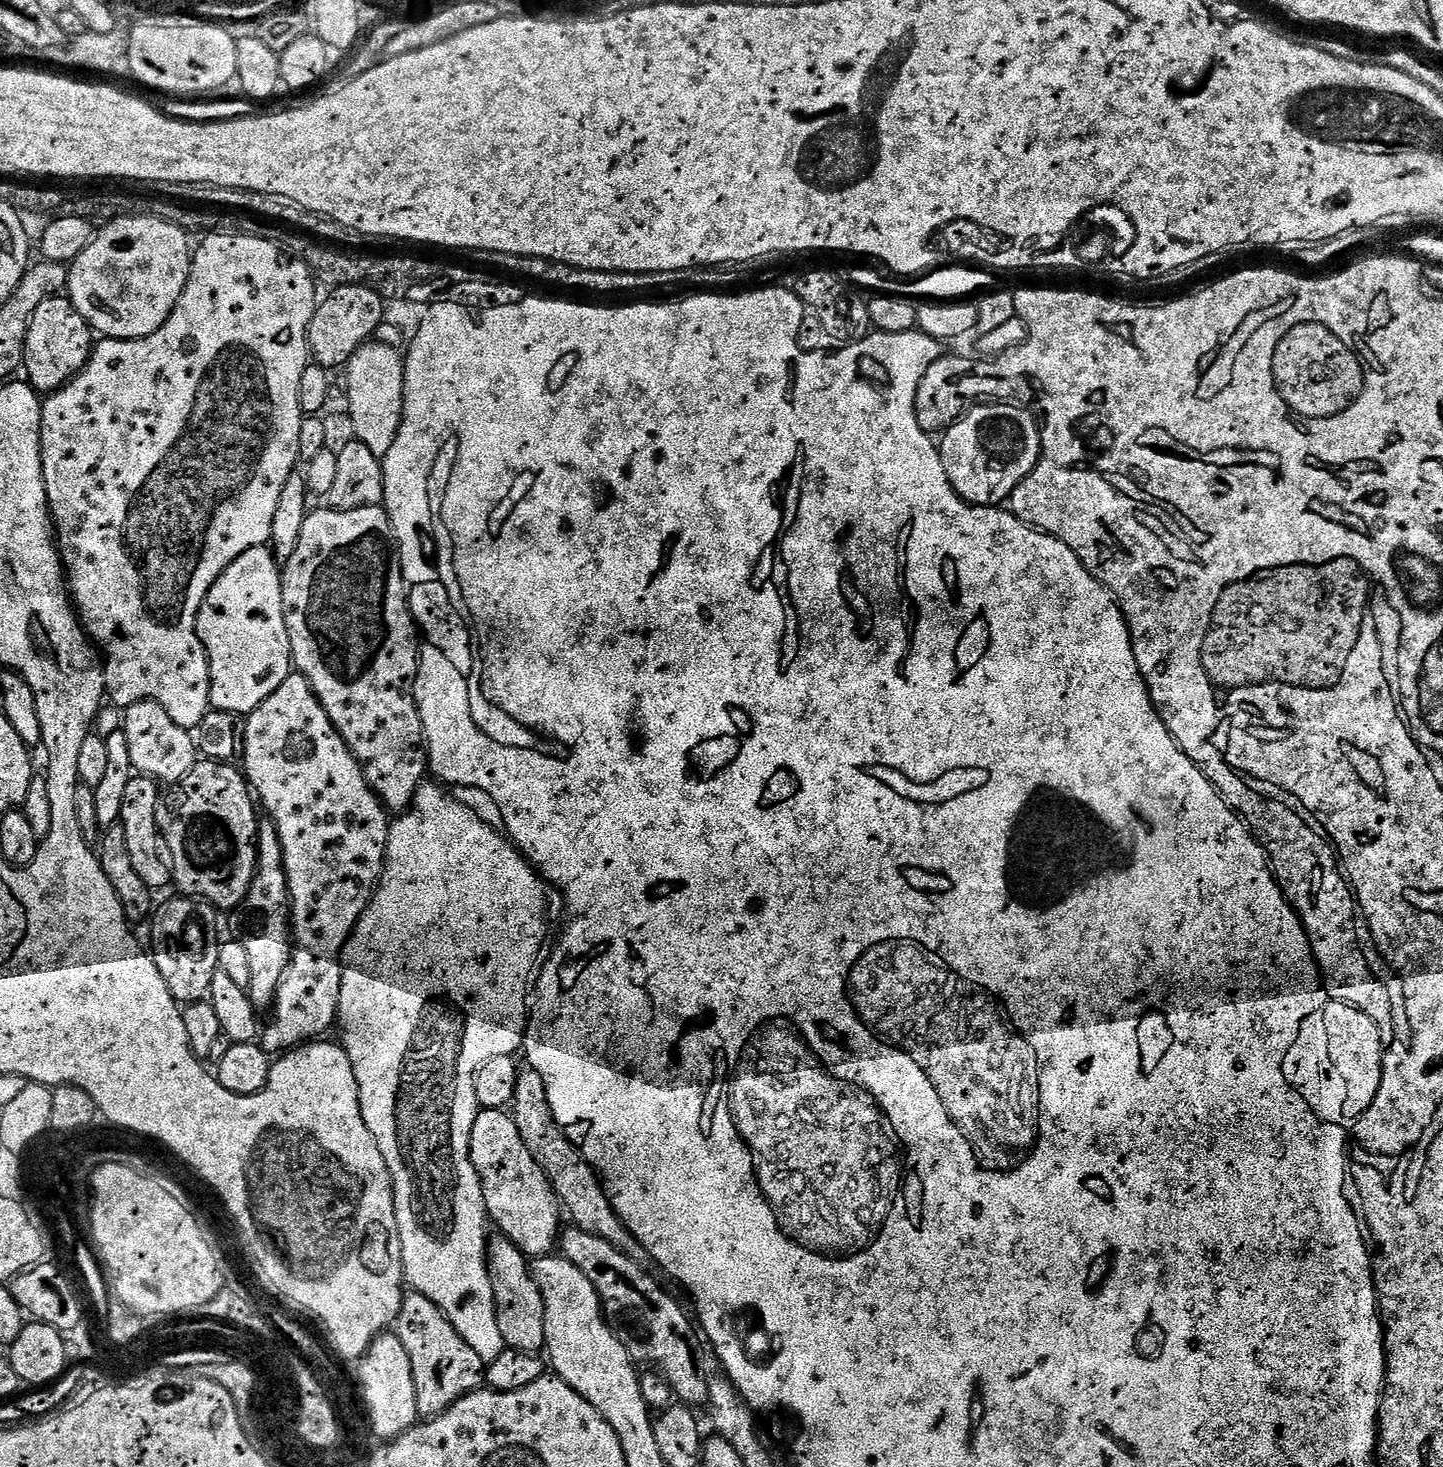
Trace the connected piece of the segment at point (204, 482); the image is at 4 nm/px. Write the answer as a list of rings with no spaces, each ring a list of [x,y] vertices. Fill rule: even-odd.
[[[213,231],[201,239],[204,241],[201,242],[200,248],[198,244],[198,247],[195,249],[192,258],[192,269],[188,275],[186,286],[182,290],[182,298],[176,303],[176,308],[170,314],[167,322],[164,323],[164,327],[141,340],[101,339],[93,347],[92,358],[89,360],[88,365],[77,376],[72,377],[64,387],[57,388],[55,392],[51,393],[43,401],[43,412],[41,414],[43,436],[40,442],[40,451],[44,454],[44,485],[48,495],[48,510],[52,513],[52,523],[56,529],[58,547],[66,569],[66,580],[70,585],[71,595],[74,597],[74,607],[84,625],[85,632],[102,649],[104,659],[104,691],[107,699],[121,710],[143,700],[153,700],[162,706],[162,710],[166,710],[166,714],[170,714],[170,718],[174,722],[178,722],[178,726],[189,730],[199,729],[202,718],[206,718],[206,714],[210,710],[210,666],[208,665],[208,655],[204,649],[204,643],[196,632],[196,623],[198,622],[198,614],[200,613],[202,602],[206,598],[206,594],[210,594],[210,586],[214,586],[214,582],[218,582],[218,578],[226,570],[226,566],[230,566],[230,562],[234,562],[234,558],[246,554],[246,550],[251,548],[265,547],[271,541],[274,512],[278,510],[278,498],[282,498],[282,488],[286,486],[286,478],[290,478],[290,474],[297,471],[298,468],[298,461],[300,460],[298,436],[302,431],[302,422],[306,415],[300,405],[302,374],[308,369],[310,363],[308,327],[312,324],[318,303],[318,295],[316,296],[318,281],[308,268],[308,263],[299,255],[291,256],[288,252],[280,252],[281,245],[275,240],[267,240],[255,234],[231,236],[230,233],[224,231]]]

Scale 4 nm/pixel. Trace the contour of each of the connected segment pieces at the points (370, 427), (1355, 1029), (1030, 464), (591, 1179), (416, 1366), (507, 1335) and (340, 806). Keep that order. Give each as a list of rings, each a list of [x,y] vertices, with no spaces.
[[[371,341],[364,344],[355,352],[345,365],[345,373],[348,372],[348,411],[354,420],[357,440],[370,446],[370,454],[383,458],[390,446],[394,446],[394,438],[400,429],[401,414],[405,409],[404,398],[404,359],[403,353],[388,344]]]
[[[1327,1001],[1302,1024],[1294,1045],[1283,1059],[1283,1076],[1320,1121],[1345,1127],[1355,1123],[1355,1120],[1373,1104],[1381,1084],[1382,1064],[1380,1031],[1377,1024],[1369,1018],[1367,1011],[1336,1001]]]
[[[984,402],[951,424],[939,437],[938,447],[950,486],[967,504],[1000,506],[1040,461],[1040,424],[1027,408]]]
[[[527,1066],[521,1067],[518,1086],[514,1086],[510,1115],[516,1121],[518,1134],[522,1134],[522,1142],[526,1142],[526,1150],[534,1154],[534,1162],[542,1166],[546,1178],[560,1197],[563,1211],[567,1215],[568,1212],[572,1215],[571,1223],[584,1232],[610,1242],[610,1246],[622,1250],[632,1259],[643,1261],[646,1256],[644,1247],[633,1238],[627,1226],[618,1218],[595,1168],[585,1160],[580,1149],[574,1147],[564,1136],[564,1131],[556,1125],[556,1119],[550,1110],[550,1102],[546,1098],[546,1082],[542,1082],[542,1074]]]
[[[409,1291],[405,1295],[394,1331],[402,1346],[406,1346],[406,1354],[410,1354],[418,1413],[421,1417],[431,1418],[442,1414],[451,1404],[485,1383],[485,1360],[478,1358],[477,1352],[470,1350],[470,1342],[466,1342],[466,1338],[462,1338],[462,1334],[454,1330],[440,1307],[420,1292]]]
[[[496,1234],[487,1245],[488,1277],[496,1299],[498,1334],[502,1334],[505,1349],[513,1352],[536,1354],[544,1348],[546,1314],[543,1295],[532,1277],[529,1257],[514,1246],[506,1237]]]
[[[293,674],[286,678],[286,682],[282,682],[282,686],[278,686],[278,690],[274,690],[274,694],[270,694],[270,698],[266,698],[266,702],[262,702],[258,705],[255,710],[250,713],[247,713],[246,719],[244,721],[244,759],[242,761],[242,771],[255,795],[258,797],[259,803],[262,805],[264,803],[264,808],[266,811],[267,819],[273,820],[276,824],[276,829],[278,830],[278,838],[280,839],[280,845],[282,846],[282,854],[284,855],[284,869],[286,870],[286,878],[288,879],[288,899],[290,901],[290,919],[292,921],[292,935],[294,937],[294,947],[292,949],[292,962],[288,966],[288,970],[284,975],[283,981],[279,986],[279,989],[276,991],[276,1002],[274,1007],[271,1009],[270,1015],[272,1015],[272,1021],[267,1021],[266,1027],[262,1032],[262,1047],[265,1052],[269,1054],[280,1054],[285,1050],[291,1050],[293,1048],[300,1047],[301,1044],[306,1044],[312,1041],[315,1041],[317,1038],[323,1037],[320,1036],[323,1032],[328,1032],[331,1028],[334,1028],[334,1025],[338,1020],[338,1013],[340,1010],[340,991],[342,990],[342,974],[344,973],[344,966],[342,963],[342,957],[344,955],[344,948],[348,944],[348,940],[352,936],[352,931],[355,930],[356,924],[360,921],[360,916],[368,909],[368,904],[372,901],[372,894],[376,891],[376,886],[380,882],[380,876],[384,873],[384,855],[388,849],[388,830],[390,827],[390,813],[383,804],[380,803],[380,797],[377,796],[376,791],[370,787],[366,782],[364,777],[364,770],[361,768],[360,763],[354,758],[354,754],[346,746],[346,742],[338,734],[336,727],[330,722],[330,718],[326,714],[326,710],[322,705],[320,705],[320,699],[314,694],[314,690],[310,686],[310,682],[307,678],[299,674]]]

